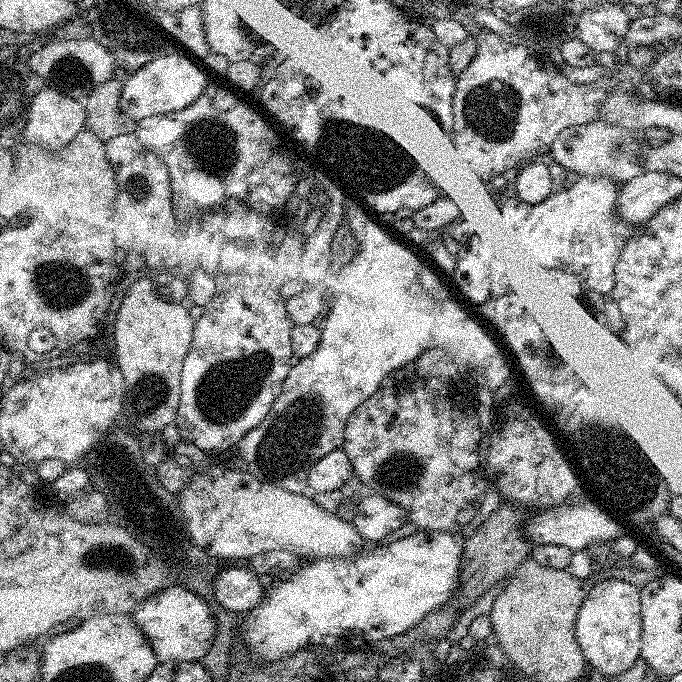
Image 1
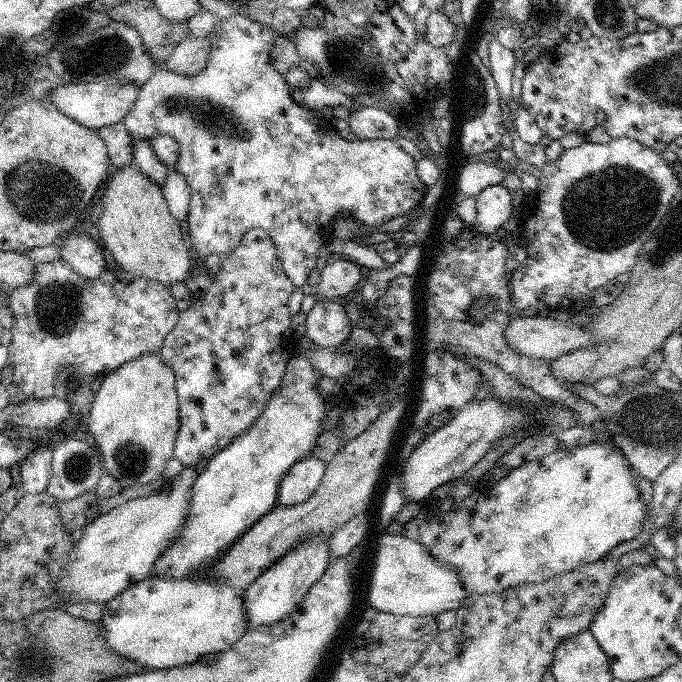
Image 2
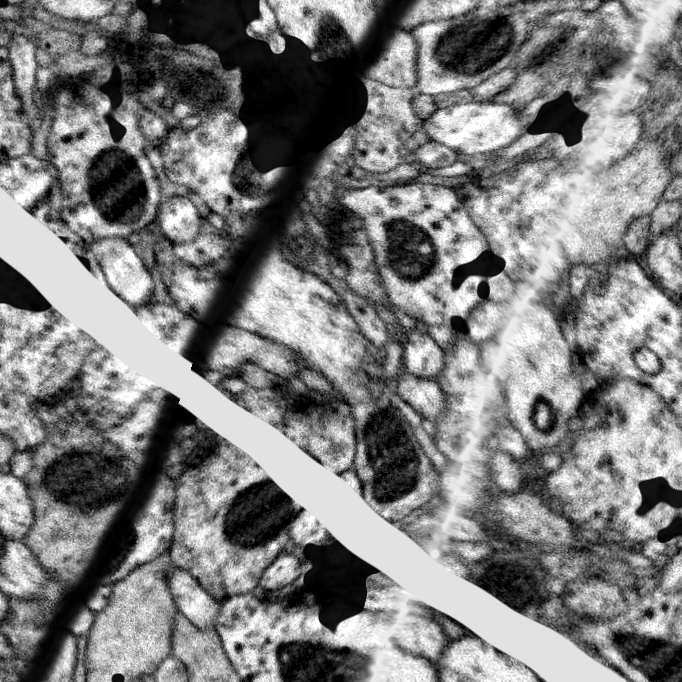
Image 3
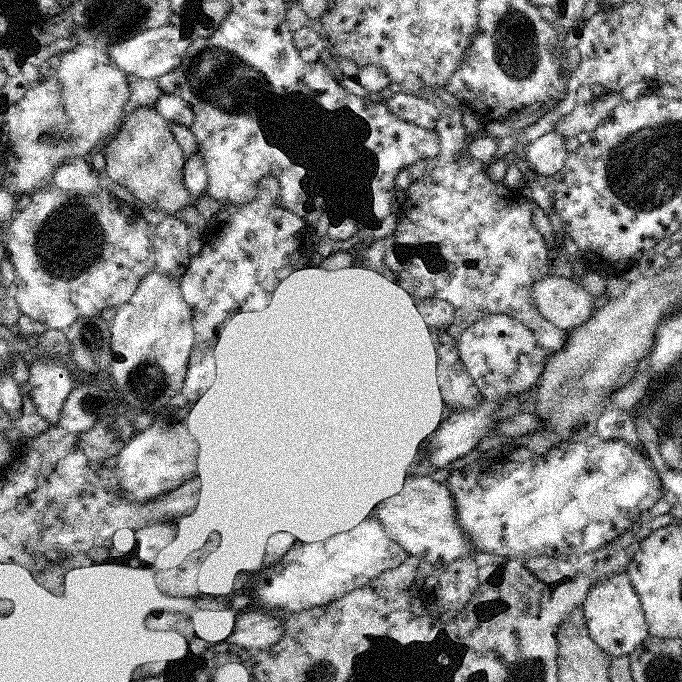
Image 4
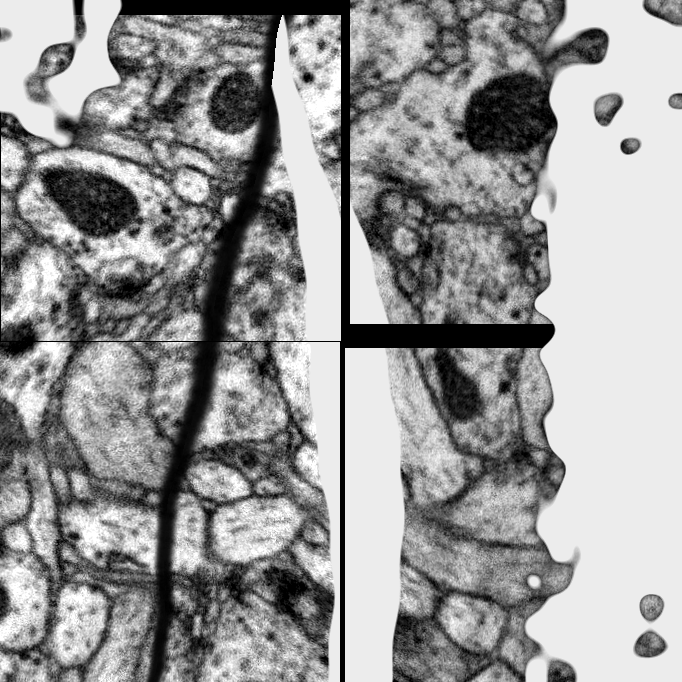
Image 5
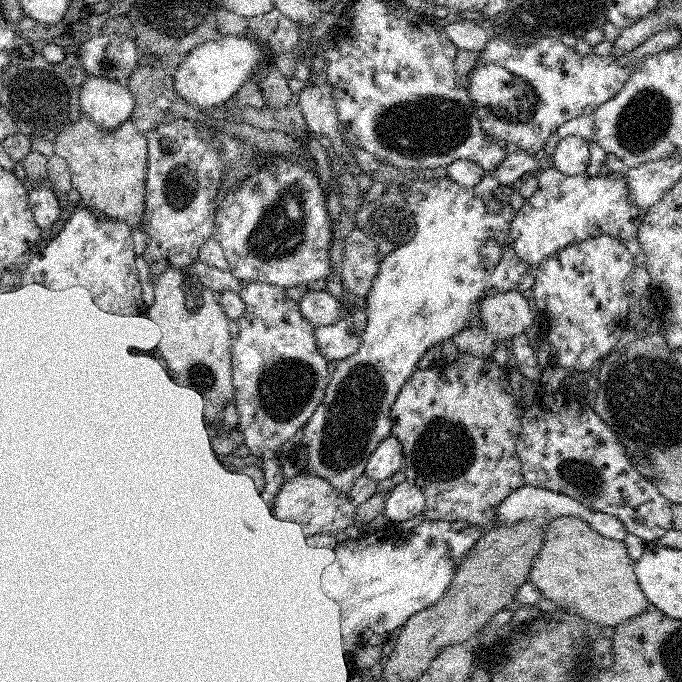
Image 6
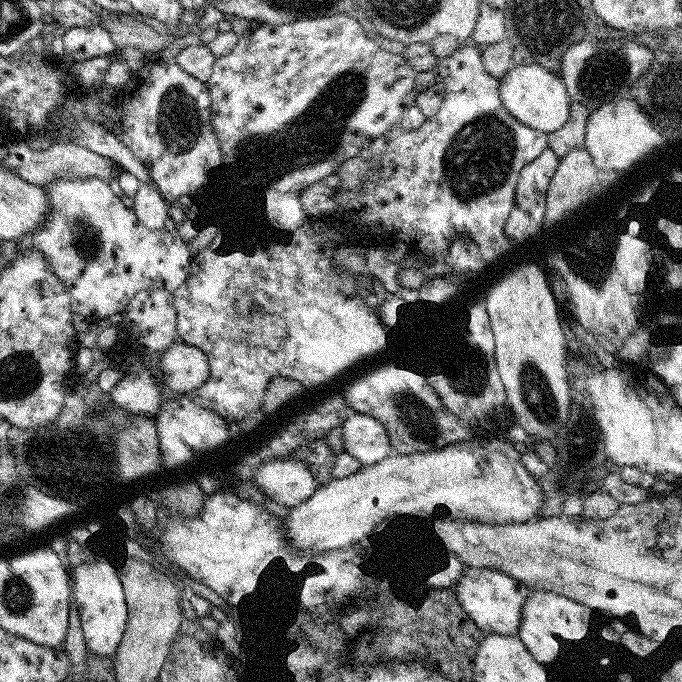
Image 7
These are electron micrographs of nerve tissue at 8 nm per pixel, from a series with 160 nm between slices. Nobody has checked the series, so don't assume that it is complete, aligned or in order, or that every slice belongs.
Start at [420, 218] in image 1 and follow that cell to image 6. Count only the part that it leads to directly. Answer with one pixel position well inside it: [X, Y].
[518, 163]

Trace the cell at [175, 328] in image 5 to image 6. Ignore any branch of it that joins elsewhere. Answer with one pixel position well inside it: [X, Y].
[504, 317]

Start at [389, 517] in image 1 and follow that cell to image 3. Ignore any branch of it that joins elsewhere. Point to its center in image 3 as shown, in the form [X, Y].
[279, 572]

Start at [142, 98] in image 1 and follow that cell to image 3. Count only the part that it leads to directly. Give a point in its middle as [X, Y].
[478, 130]

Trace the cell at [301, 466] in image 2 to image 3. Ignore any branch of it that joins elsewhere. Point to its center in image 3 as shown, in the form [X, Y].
[308, 527]

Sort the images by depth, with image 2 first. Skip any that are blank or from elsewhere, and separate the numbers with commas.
2, 4, 5, 7, 1, 6, 3

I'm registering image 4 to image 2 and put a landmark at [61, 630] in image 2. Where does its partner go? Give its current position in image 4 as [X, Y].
[76, 563]

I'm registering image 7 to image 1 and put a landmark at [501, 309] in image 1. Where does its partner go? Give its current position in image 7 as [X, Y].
[152, 307]

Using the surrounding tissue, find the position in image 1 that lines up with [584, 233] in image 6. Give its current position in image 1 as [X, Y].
[551, 263]

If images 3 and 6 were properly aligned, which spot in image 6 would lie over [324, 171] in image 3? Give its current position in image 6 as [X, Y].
[370, 131]

